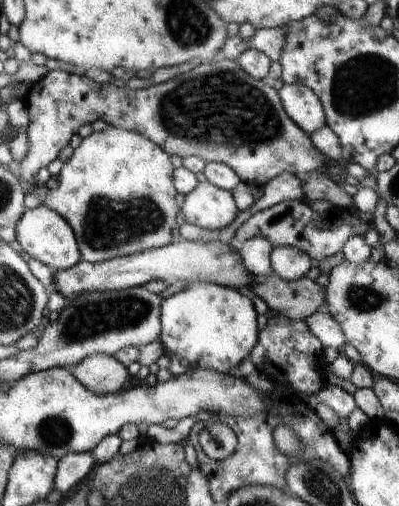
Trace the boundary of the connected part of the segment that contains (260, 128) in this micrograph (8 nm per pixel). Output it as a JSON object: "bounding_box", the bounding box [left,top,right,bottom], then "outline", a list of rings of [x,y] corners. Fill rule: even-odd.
{"bounding_box":[18,60,334,188],"outline":[[[234,60],[201,64],[192,71],[188,69],[175,79],[138,91],[132,91],[128,87],[117,88],[112,84],[98,84],[87,76],[68,74],[58,69],[49,71],[46,77],[32,84],[23,100],[29,112],[26,135],[30,148],[24,162],[20,164],[18,177],[29,186],[37,187],[36,176],[39,170],[59,157],[80,127],[95,121],[140,133],[170,157],[175,155],[184,159],[187,156],[197,156],[206,164],[221,162],[228,165],[242,182],[254,187],[263,188],[267,182],[284,171],[304,177],[317,170],[327,173],[327,168],[334,164],[312,146],[307,134],[288,117],[277,91],[261,80],[250,77]]]}

